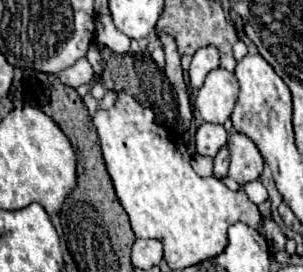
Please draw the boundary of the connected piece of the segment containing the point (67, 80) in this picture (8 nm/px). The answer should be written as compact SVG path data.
M81 58L73 66L59 72L59 80L63 84L69 84L71 88L79 88L81 84L87 84L91 76L93 76L93 66L89 64L87 58Z

